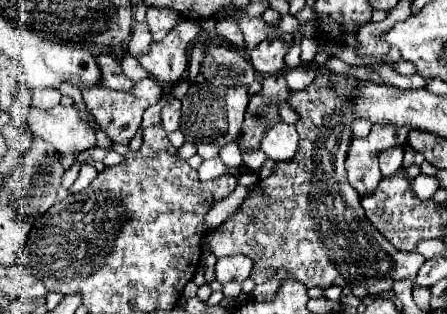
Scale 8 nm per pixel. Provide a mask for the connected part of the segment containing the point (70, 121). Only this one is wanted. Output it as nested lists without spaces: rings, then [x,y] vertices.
[[[56,105],[48,111],[30,109],[28,119],[34,137],[52,143],[62,155],[74,155],[96,147],[96,131],[92,123],[86,121],[74,105]]]

